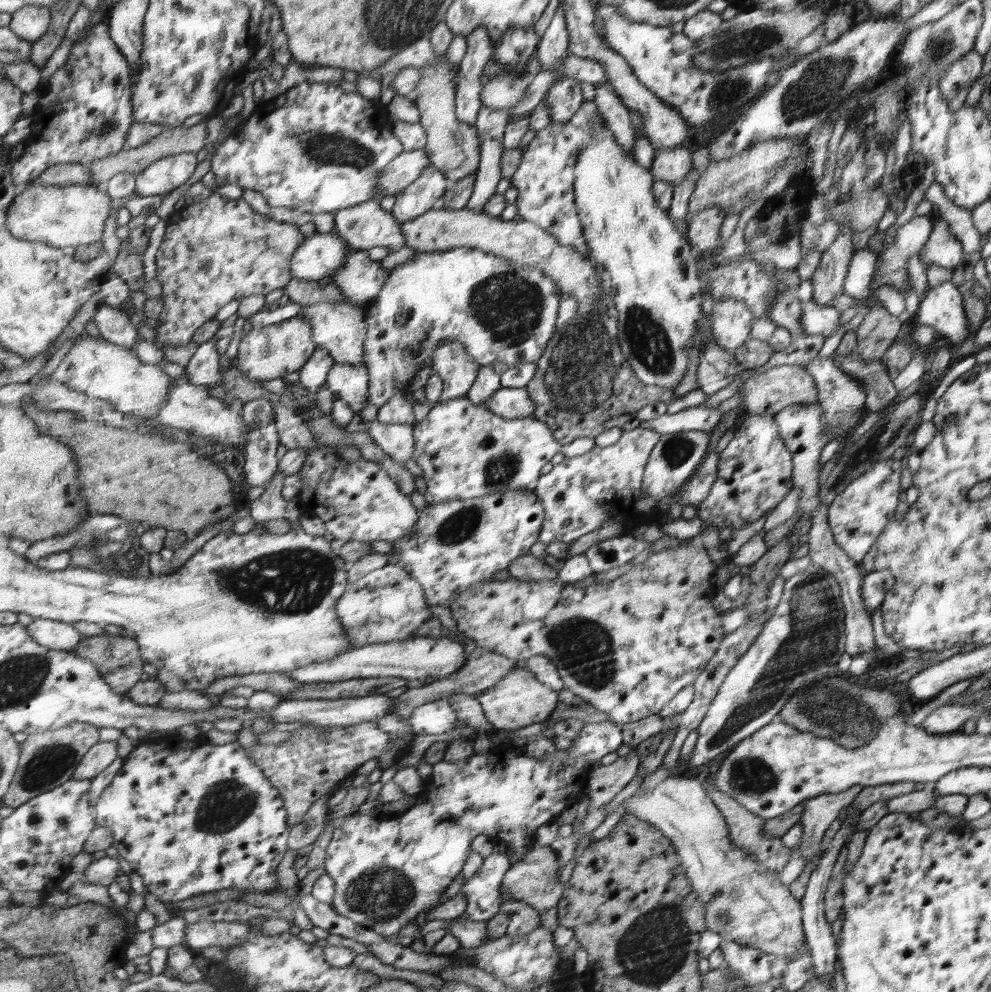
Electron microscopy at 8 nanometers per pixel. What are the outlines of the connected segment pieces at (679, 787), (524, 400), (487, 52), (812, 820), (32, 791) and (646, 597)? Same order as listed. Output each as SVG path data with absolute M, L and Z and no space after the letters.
M680 774L669 776L654 789L644 793L644 795L639 795L639 790L637 790L637 792L624 803L626 814L637 816L641 821L653 824L656 828L661 829L666 837L669 837L669 839L673 841L674 848L681 857L680 868L684 869L685 875L692 882L694 894L701 900L703 905L706 905L706 924L708 925L708 931L718 933L720 936L726 936L728 940L732 940L742 947L760 949L770 958L782 954L785 954L789 960L795 957L797 952L805 945L805 930L802 930L803 922L800 922L800 902L798 902L796 898L792 898L788 890L772 890L772 886L774 886L774 882L778 880L779 874L777 874L777 872L761 872L760 860L757 860L756 857L752 857L752 852L750 850L745 850L741 848L740 845L734 843L732 837L730 837L730 828L725 820L725 815L714 805L712 797L706 792L704 784L700 783L700 780L695 779L693 775L688 775L686 778L680 778Z
M500 386L484 406L490 411L498 413L498 416L505 417L506 420L530 418L535 412L534 401L524 387L506 388Z
M485 26L478 27L473 34L466 36L466 54L459 64L457 83L457 117L466 125L475 125L481 111L480 92L486 86L482 78L486 63L492 58L492 41Z
M858 785L846 791L826 793L802 802L803 810L799 821L803 824L803 835L799 843L804 860L810 862L820 852L820 845L824 844L822 839L826 829L831 822L838 819L844 807L852 805L852 800L863 787Z
M86 721L41 733L29 733L29 737L21 744L23 748L21 766L13 786L10 787L9 794L5 796L3 802L6 806L17 809L37 796L66 784L73 779L73 774L77 771L88 751L99 742L100 727L95 724L88 724Z
M681 540L680 547L652 553L646 562L633 566L626 574L611 580L611 582L594 583L588 588L563 587L558 580L526 582L513 577L506 580L487 580L488 582L474 584L469 591L462 592L453 606L450 607L450 612L463 636L474 640L486 651L501 654L501 656L513 659L519 664L525 664L530 658L537 655L548 657L550 661L554 662L558 675L564 680L564 689L570 689L574 694L589 702L596 710L605 712L610 721L623 726L659 713L682 688L692 684L696 680L696 676L704 671L704 666L711 663L710 658L714 658L714 652L720 644L720 638L722 638L720 622L722 620L720 620L720 614L716 612L716 608L712 612L712 598L710 598L710 594L715 591L714 586L710 584L710 574L714 572L714 564L708 558L704 548L690 546L695 542L700 542L700 540Z

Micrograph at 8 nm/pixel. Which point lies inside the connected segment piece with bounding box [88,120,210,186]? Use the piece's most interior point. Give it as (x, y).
(174, 141)

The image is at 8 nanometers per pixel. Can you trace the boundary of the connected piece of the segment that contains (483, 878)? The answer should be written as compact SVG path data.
M492 853L480 868L462 885L466 896L468 921L488 922L500 911L499 888L504 874L510 868L511 858L506 854Z

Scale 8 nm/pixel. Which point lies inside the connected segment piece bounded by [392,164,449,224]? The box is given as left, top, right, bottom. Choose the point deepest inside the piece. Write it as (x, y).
(421, 196)

